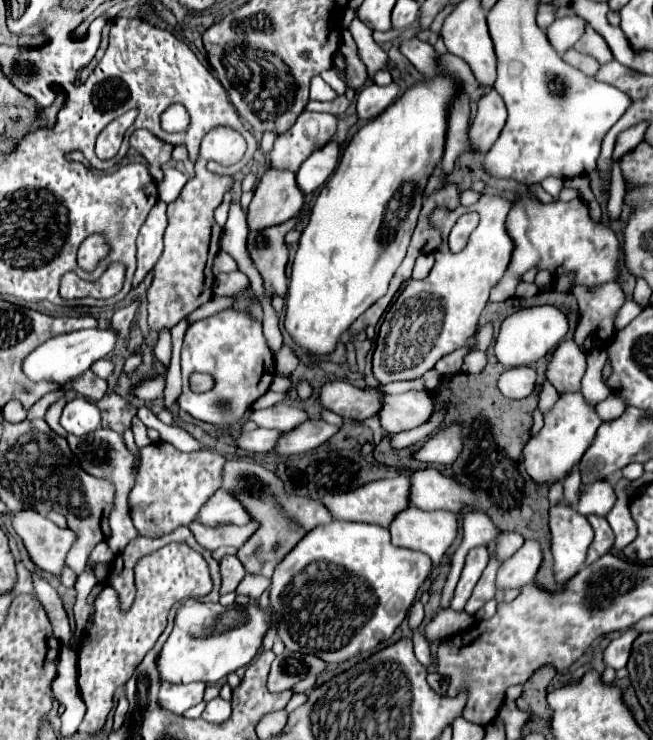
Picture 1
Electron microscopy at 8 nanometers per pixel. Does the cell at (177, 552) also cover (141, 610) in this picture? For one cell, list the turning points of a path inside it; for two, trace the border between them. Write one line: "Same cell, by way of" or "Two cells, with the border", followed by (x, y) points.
Same cell, by way of (163, 587), (143, 602)

